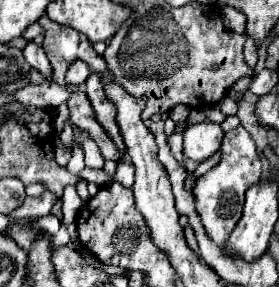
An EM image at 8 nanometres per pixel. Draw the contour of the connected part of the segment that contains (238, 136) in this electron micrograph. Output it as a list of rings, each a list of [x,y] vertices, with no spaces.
[[[242,126],[226,132],[220,150],[222,150],[222,160],[218,162],[218,166],[214,166],[210,172],[206,172],[204,176],[200,176],[196,180],[192,194],[196,198],[196,212],[200,214],[200,220],[202,220],[202,226],[206,228],[206,234],[220,248],[224,248],[228,236],[232,234],[232,230],[236,228],[236,224],[242,216],[244,192],[248,186],[252,186],[256,180],[260,180],[262,164],[260,164],[254,140],[250,138],[250,134]]]

